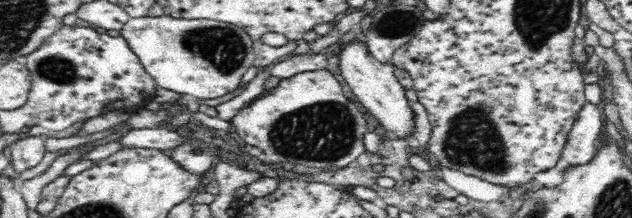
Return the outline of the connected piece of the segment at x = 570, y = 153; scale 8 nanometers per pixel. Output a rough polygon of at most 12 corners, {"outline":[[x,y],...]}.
{"outline":[[586,102],[568,132],[561,158],[590,163],[604,131],[602,111]]}

